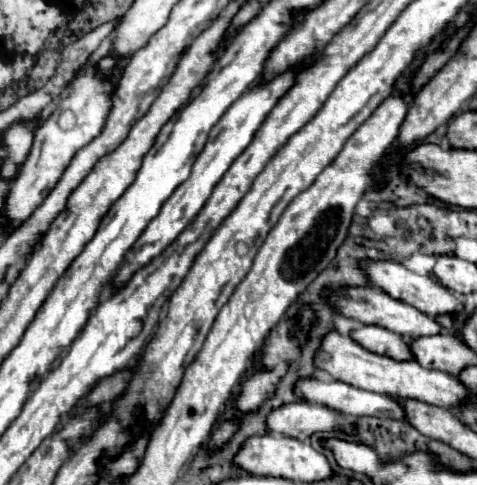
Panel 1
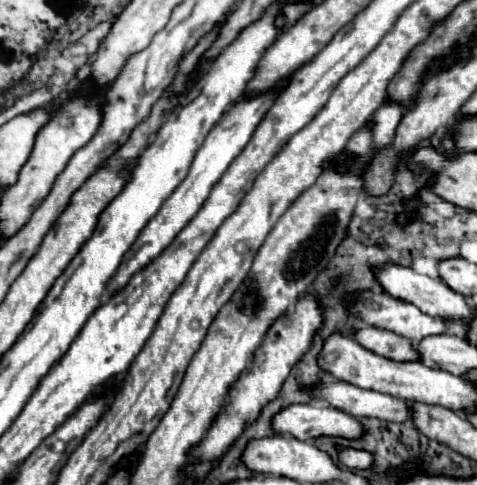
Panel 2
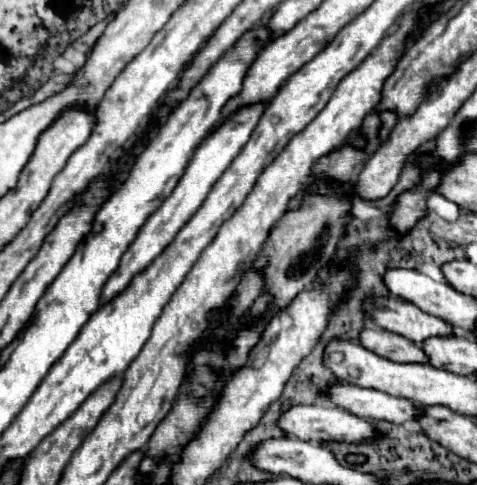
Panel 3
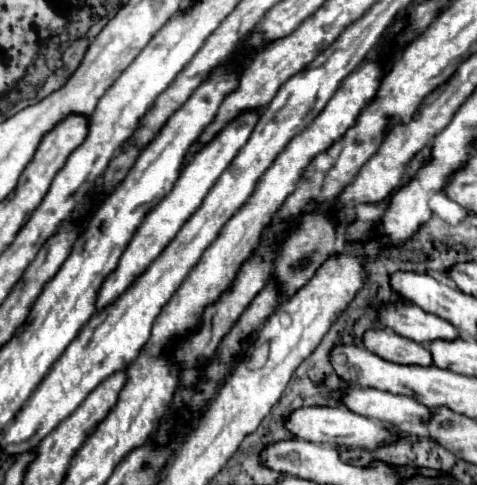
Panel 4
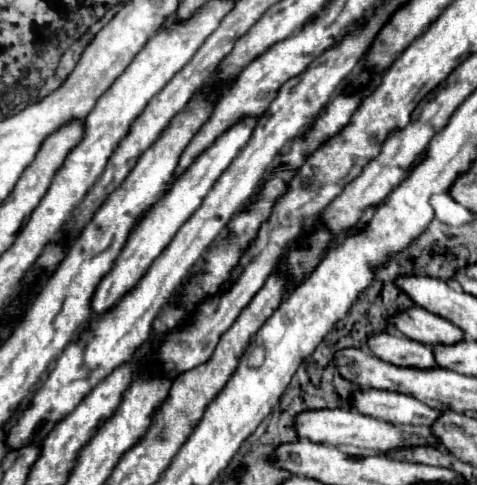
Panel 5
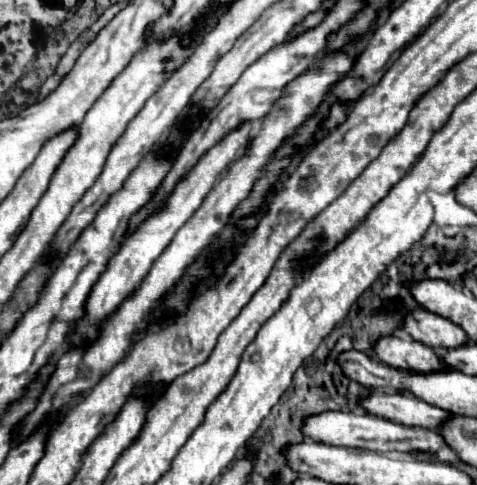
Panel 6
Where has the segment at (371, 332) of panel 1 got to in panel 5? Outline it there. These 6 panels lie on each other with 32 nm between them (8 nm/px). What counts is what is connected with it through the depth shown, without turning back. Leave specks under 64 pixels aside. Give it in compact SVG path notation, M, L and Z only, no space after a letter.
M390 330L370 334L366 346L380 360L396 364L396 366L408 366L408 368L412 368L412 366L414 368L434 368L436 366L430 346L410 340L406 336L404 338L396 336Z

